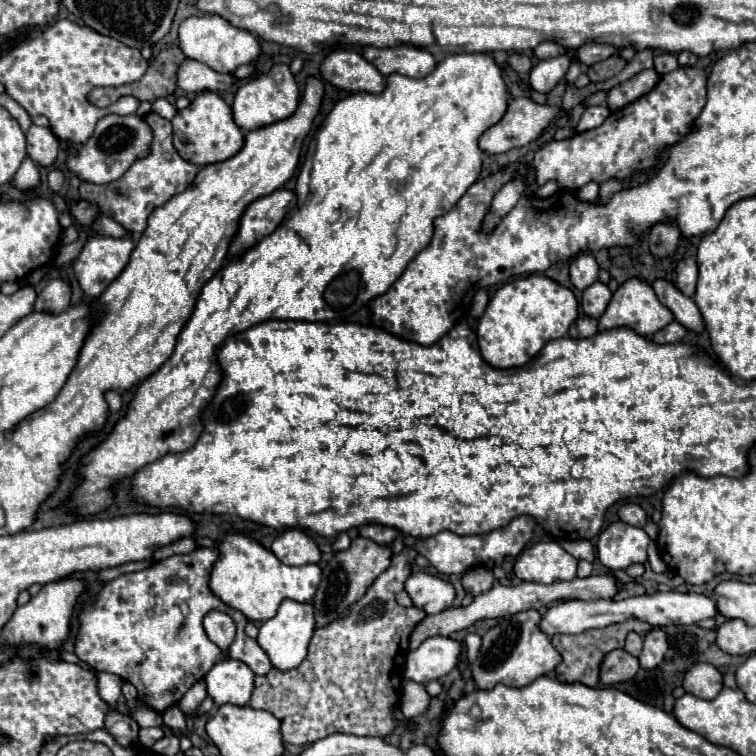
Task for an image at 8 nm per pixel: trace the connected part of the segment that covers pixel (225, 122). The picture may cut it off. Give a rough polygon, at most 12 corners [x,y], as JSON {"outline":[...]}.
{"outline":[[198,94],[172,118],[174,148],[196,166],[244,146],[232,108]]}

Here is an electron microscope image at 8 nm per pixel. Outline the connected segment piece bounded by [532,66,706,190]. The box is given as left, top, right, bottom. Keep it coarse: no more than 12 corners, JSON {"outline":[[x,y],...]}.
{"outline":[[680,66],[600,128],[534,154],[538,184],[578,190],[656,164],[706,104]]}

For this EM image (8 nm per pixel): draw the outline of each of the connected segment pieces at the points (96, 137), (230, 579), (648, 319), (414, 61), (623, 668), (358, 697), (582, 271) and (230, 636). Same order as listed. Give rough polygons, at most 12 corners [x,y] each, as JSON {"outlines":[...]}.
{"outlines":[[[108,114],[66,168],[84,182],[118,180],[148,156],[144,118]],[[250,536],[220,544],[210,590],[252,622],[310,602],[318,564],[284,566]],[[640,278],[614,292],[600,332],[624,326],[646,338],[674,320]],[[366,46],[362,56],[382,76],[424,78],[434,56],[416,46]],[[612,650],[600,664],[600,682],[634,678],[640,664],[626,650]],[[404,548],[306,660],[256,676],[288,744],[386,736],[408,640]],[[590,254],[570,260],[570,280],[586,290],[598,280],[598,264]],[[224,612],[204,618],[208,638],[222,650],[234,640],[236,625]]]}

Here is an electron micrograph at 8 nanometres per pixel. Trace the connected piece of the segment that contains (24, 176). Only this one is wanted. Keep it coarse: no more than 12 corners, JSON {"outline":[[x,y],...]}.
{"outline":[[28,156],[14,174],[20,190],[40,184],[38,168]]}

